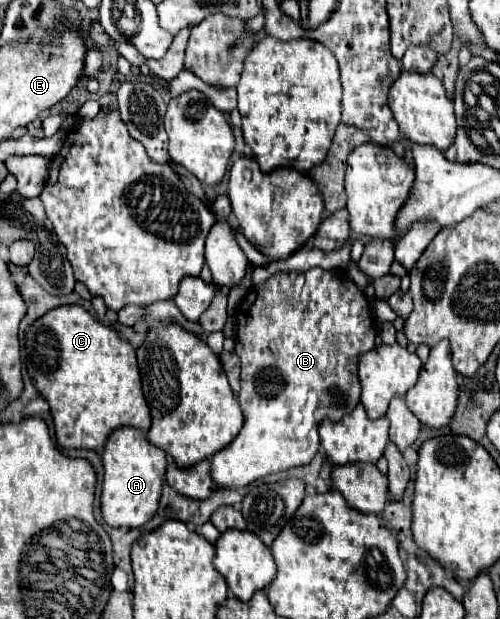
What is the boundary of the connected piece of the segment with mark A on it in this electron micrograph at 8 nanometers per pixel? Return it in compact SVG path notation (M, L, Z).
M118 427L106 441L104 453L104 485L102 485L102 517L110 527L142 527L148 523L162 495L162 483L166 473L166 453L160 447L148 443L144 433L134 427Z

